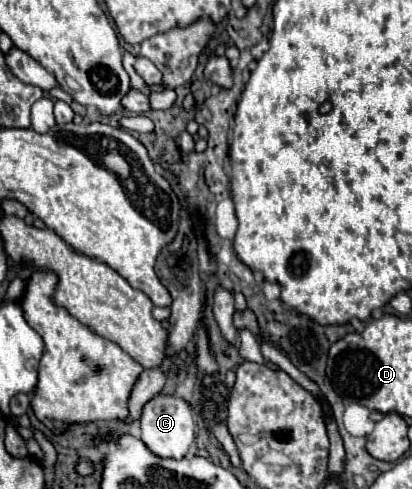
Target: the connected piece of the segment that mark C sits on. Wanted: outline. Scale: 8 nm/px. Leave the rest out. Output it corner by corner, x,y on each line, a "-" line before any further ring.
158,394
156,398
152,398
140,416
140,428
142,428
142,436
140,440
148,446
148,450
152,450
152,454
160,456
160,458
174,458
180,460
188,454
190,446
194,444
194,416
190,406
186,404
186,400
176,398
176,396
166,396
166,394

